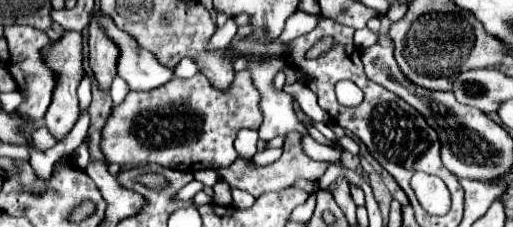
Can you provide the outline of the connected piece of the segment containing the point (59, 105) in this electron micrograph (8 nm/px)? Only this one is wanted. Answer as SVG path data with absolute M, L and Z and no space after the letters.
M65 31L65 35L59 41L53 41L51 47L47 47L45 51L47 55L47 65L57 73L57 87L53 93L53 101L51 107L47 109L45 115L45 127L49 129L49 133L61 141L67 137L67 133L73 129L73 125L79 119L79 99L77 99L77 87L79 81L83 79L85 71L83 71L83 37L77 31Z

